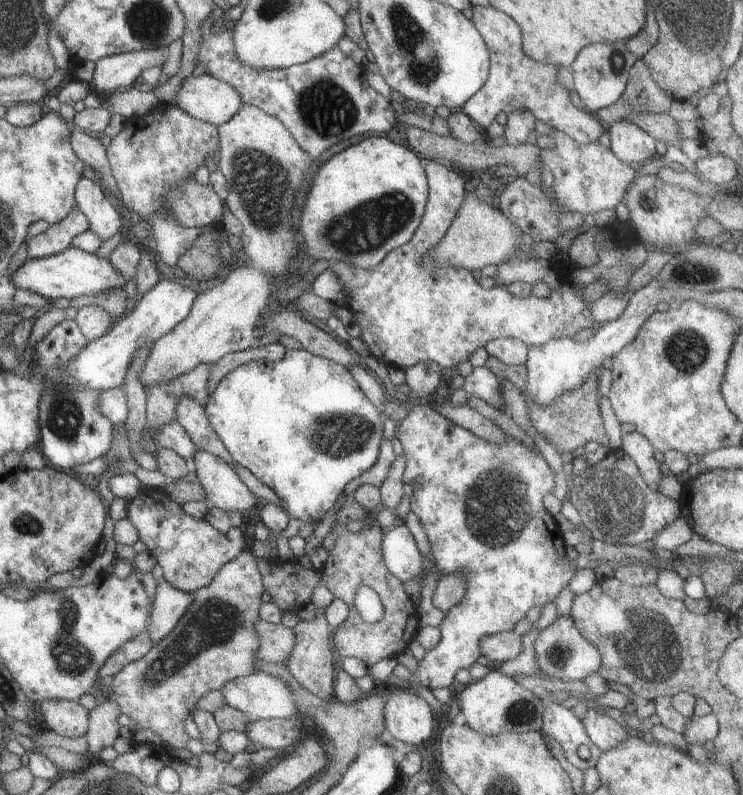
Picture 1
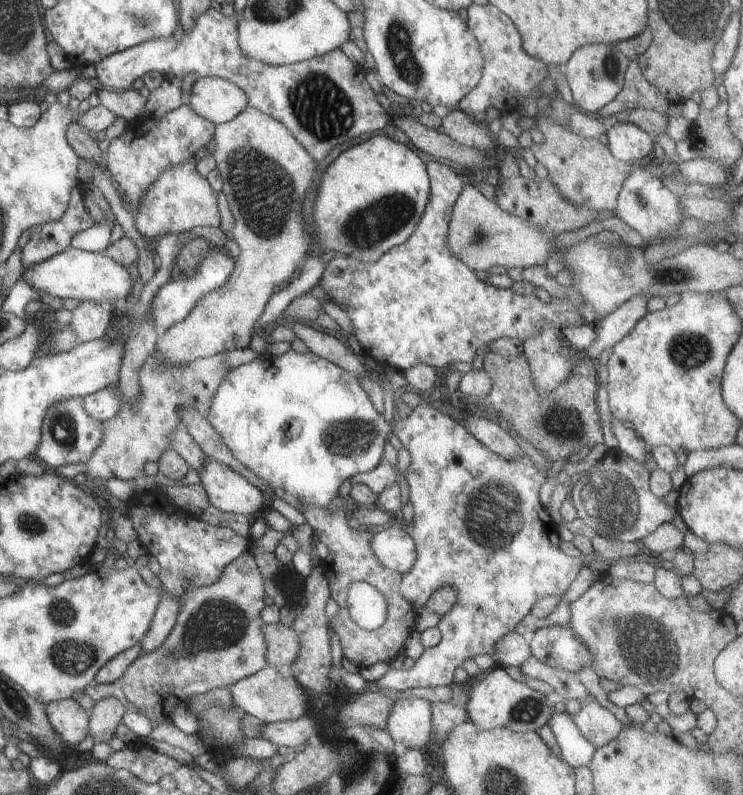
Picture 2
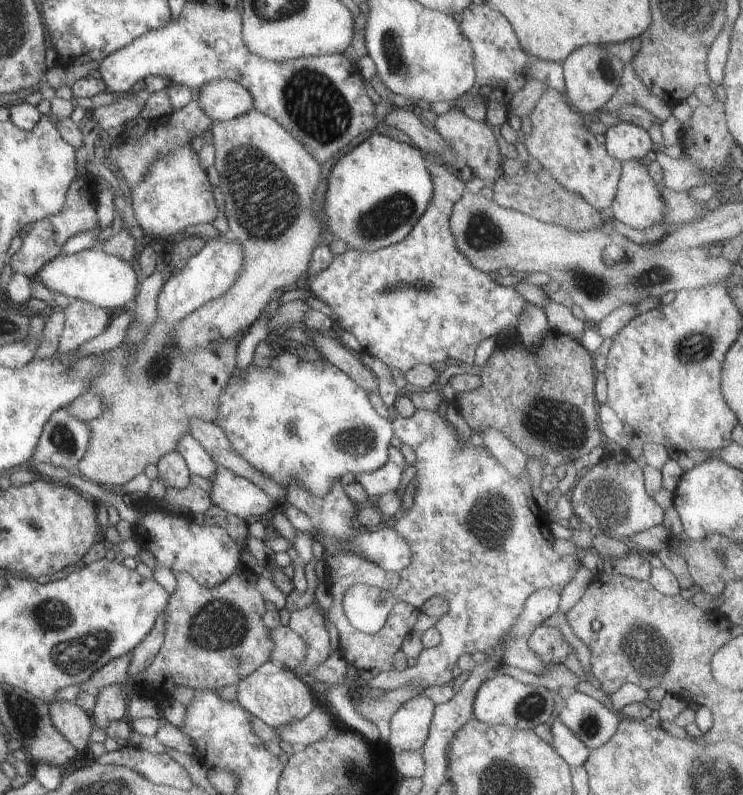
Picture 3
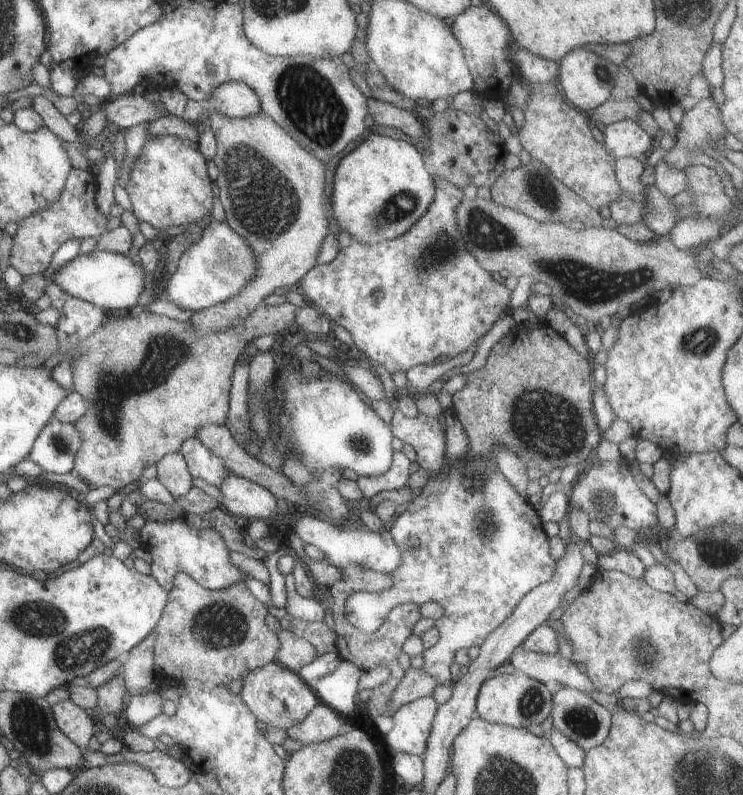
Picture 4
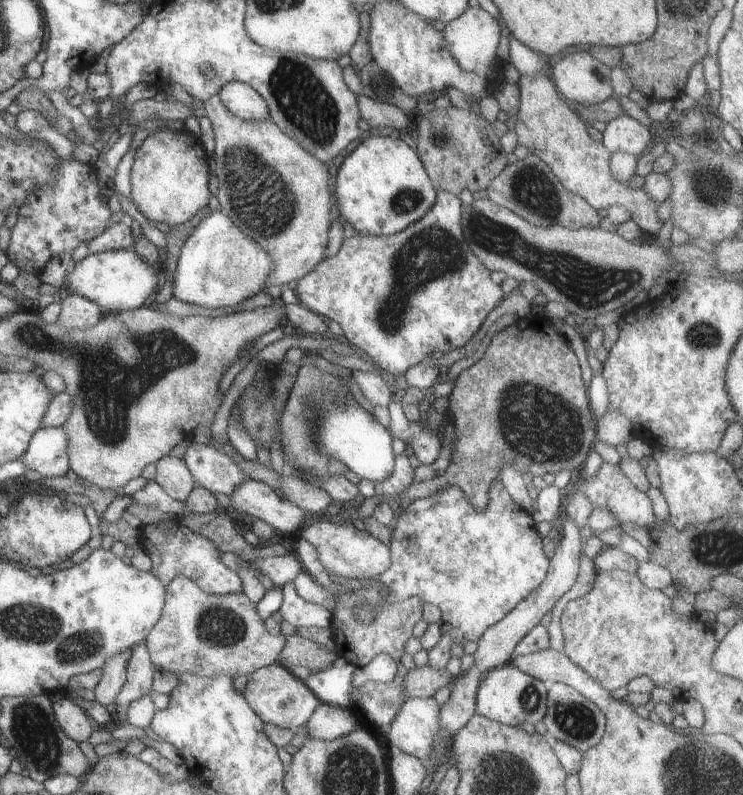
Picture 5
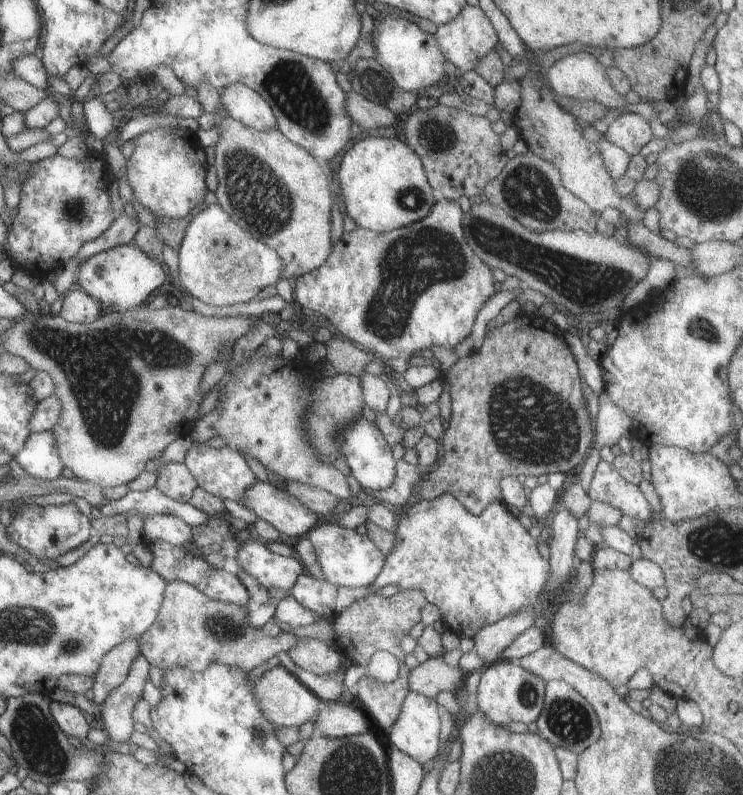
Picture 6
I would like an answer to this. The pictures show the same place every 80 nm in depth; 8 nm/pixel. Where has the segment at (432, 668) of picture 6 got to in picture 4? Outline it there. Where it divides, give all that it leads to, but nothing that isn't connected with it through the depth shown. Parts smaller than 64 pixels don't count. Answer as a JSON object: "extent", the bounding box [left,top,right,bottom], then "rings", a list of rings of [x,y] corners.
{"extent":[387,667,436,716],"rings":[[[410,667],[392,691],[387,702],[387,714],[392,716],[404,704],[430,696],[436,685],[434,677],[424,673],[422,669]]]}

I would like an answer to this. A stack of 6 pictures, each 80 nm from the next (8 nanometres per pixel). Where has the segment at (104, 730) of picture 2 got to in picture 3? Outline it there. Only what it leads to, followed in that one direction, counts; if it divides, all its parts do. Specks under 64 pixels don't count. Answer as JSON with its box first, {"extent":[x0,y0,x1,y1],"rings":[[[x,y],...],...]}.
{"extent":[92,684,128,731],"rings":[[[122,684],[103,688],[97,696],[92,712],[95,728],[102,728],[102,730],[106,731],[106,728],[113,720],[125,721],[128,717],[128,702],[128,694],[124,692]]]}

